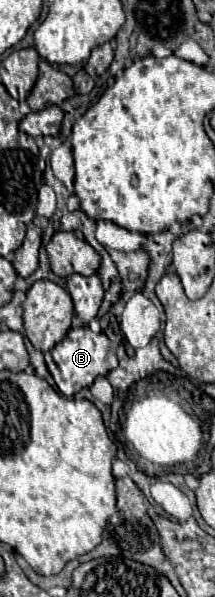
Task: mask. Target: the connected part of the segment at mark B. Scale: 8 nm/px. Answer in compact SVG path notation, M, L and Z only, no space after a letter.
M79 326L71 328L67 336L53 348L53 360L57 368L61 370L63 380L71 382L77 388L87 388L93 384L97 376L105 376L119 365L119 360L115 353L111 351L111 342L105 334L95 334L89 326Z

